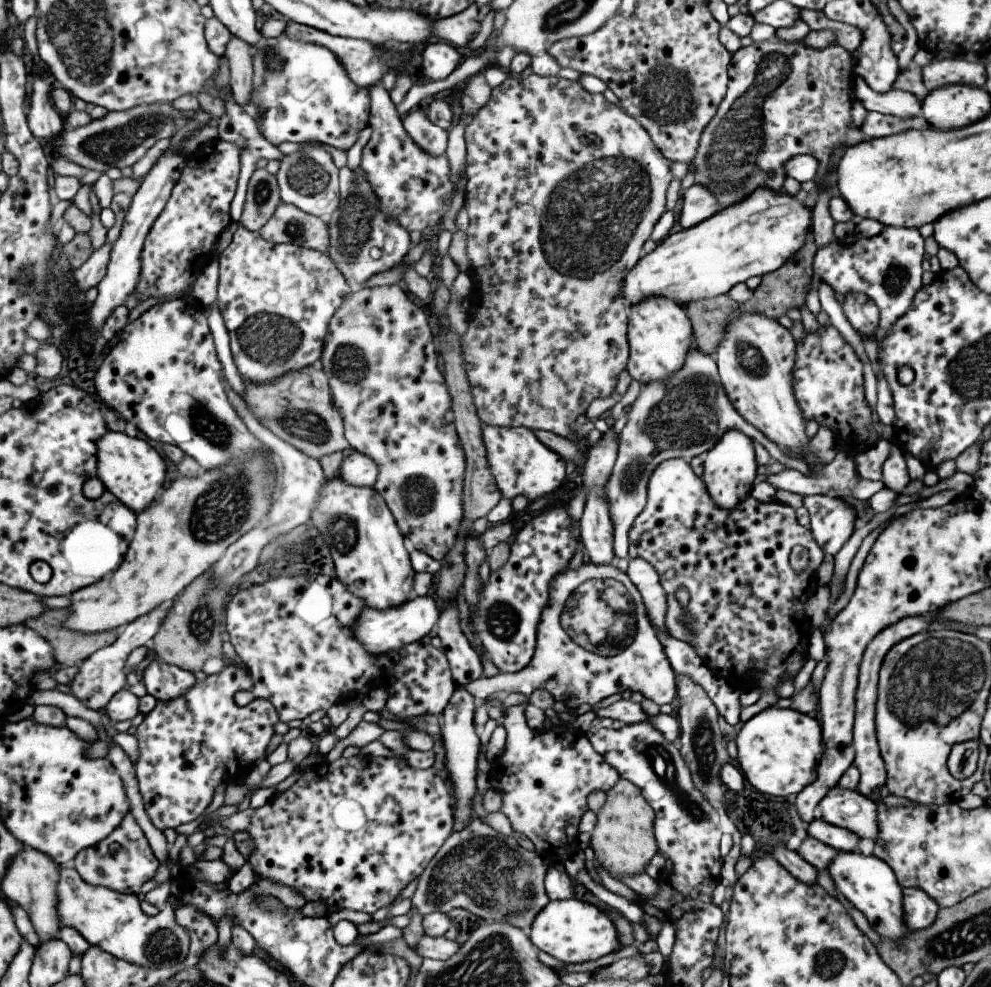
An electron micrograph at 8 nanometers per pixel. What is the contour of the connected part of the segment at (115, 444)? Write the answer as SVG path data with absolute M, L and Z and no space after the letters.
M105 431L96 440L96 459L96 478L102 482L104 490L109 491L135 514L148 507L163 492L163 458L144 439L129 437L117 431Z

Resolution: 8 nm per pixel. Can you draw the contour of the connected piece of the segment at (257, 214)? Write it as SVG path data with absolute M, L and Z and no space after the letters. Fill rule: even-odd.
M253 169L246 184L246 193L240 217L238 218L248 231L258 232L258 230L269 220L275 207L281 202L278 195L278 186L275 175L268 174L265 169Z

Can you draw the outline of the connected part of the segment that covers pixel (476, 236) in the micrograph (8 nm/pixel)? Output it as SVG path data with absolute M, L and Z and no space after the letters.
M531 73L527 78L521 78L519 76L512 76L509 74L499 86L494 86L490 90L490 97L487 104L480 108L472 117L468 120L464 128L464 143L466 146L466 165L464 168L464 177L466 180L464 186L464 208L468 214L468 226L466 230L466 244L465 254L467 260L469 260L469 268L466 273L471 279L472 285L470 291L466 294L464 299L469 302L469 310L465 311L466 329L462 334L462 345L460 346L460 352L463 357L463 368L470 386L470 393L474 404L475 412L478 413L479 420L482 423L488 425L495 425L500 427L525 427L529 430L543 429L561 438L571 441L573 444L581 447L583 440L577 436L577 424L575 418L579 414L585 414L585 409L589 406L591 400L595 398L605 398L612 396L617 375L625 369L625 365L628 359L628 342L626 337L626 326L628 323L628 311L627 306L624 304L624 298L620 295L620 285L623 282L624 276L630 271L639 258L641 258L641 246L643 242L650 238L650 234L655 222L659 220L665 212L665 189L672 180L671 173L669 172L668 161L660 152L659 149L651 142L649 135L638 122L635 122L625 111L621 108L609 103L602 94L595 94L587 92L577 81L570 81L568 79L562 79L560 77L548 76L542 77Z

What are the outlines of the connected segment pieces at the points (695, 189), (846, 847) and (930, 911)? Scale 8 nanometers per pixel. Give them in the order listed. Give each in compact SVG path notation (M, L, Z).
M694 183L682 193L679 224L683 229L691 228L720 209L718 200L711 192L703 185Z
M821 818L811 820L807 826L806 834L832 849L844 853L851 852L855 842L859 839L849 829L829 824Z
M902 888L903 922L909 931L927 928L938 910L938 904L920 888Z

